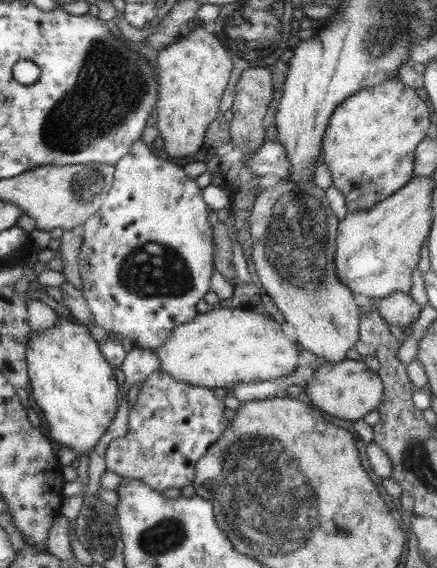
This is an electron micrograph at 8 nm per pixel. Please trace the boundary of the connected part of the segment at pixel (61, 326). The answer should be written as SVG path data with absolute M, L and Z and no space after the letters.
M56 316L54 328L46 330L31 330L26 348L26 362L29 384L32 387L32 396L37 403L50 430L49 439L55 446L72 450L79 458L90 455L102 434L108 430L114 418L118 404L118 380L114 376L114 367L102 356L100 346L92 334L70 318Z

